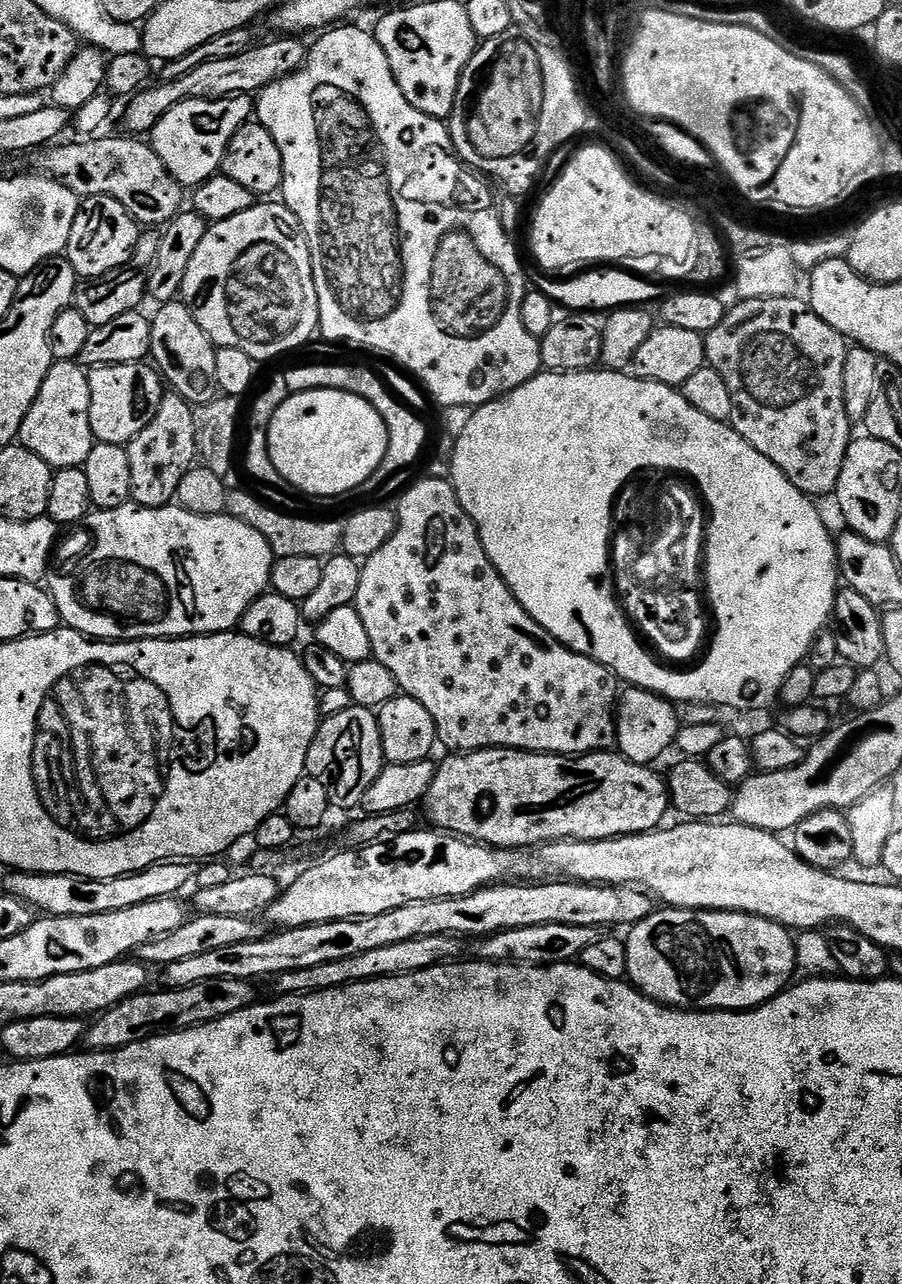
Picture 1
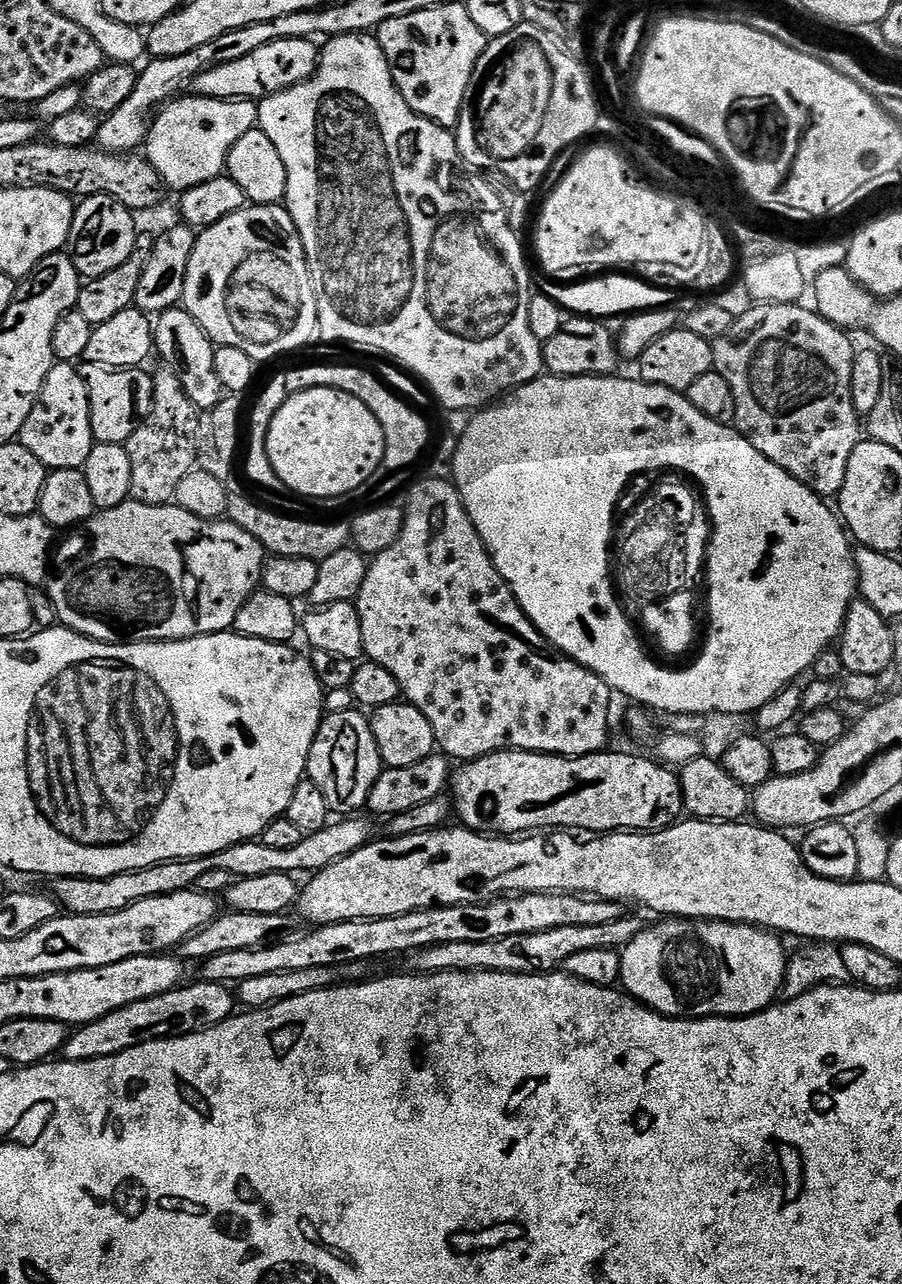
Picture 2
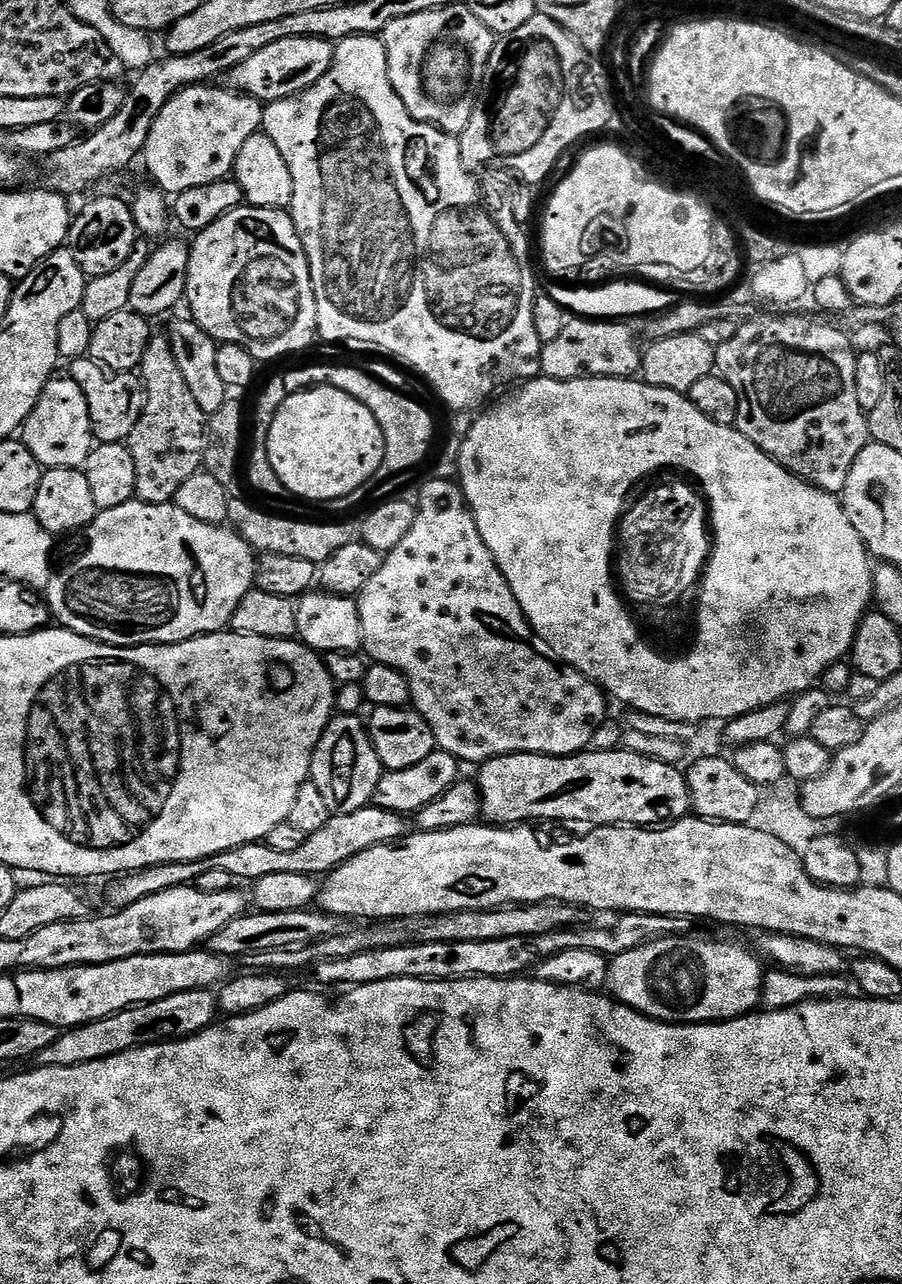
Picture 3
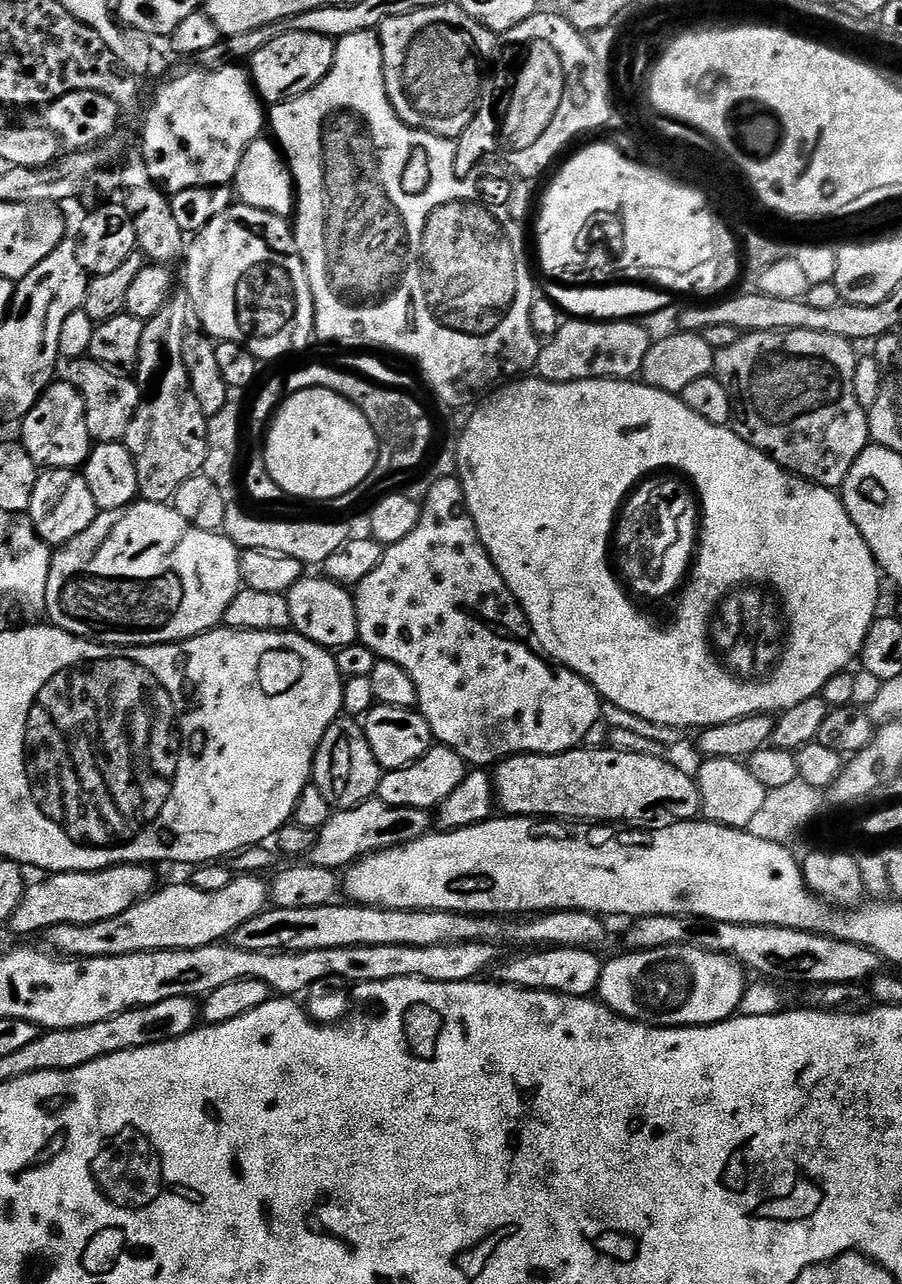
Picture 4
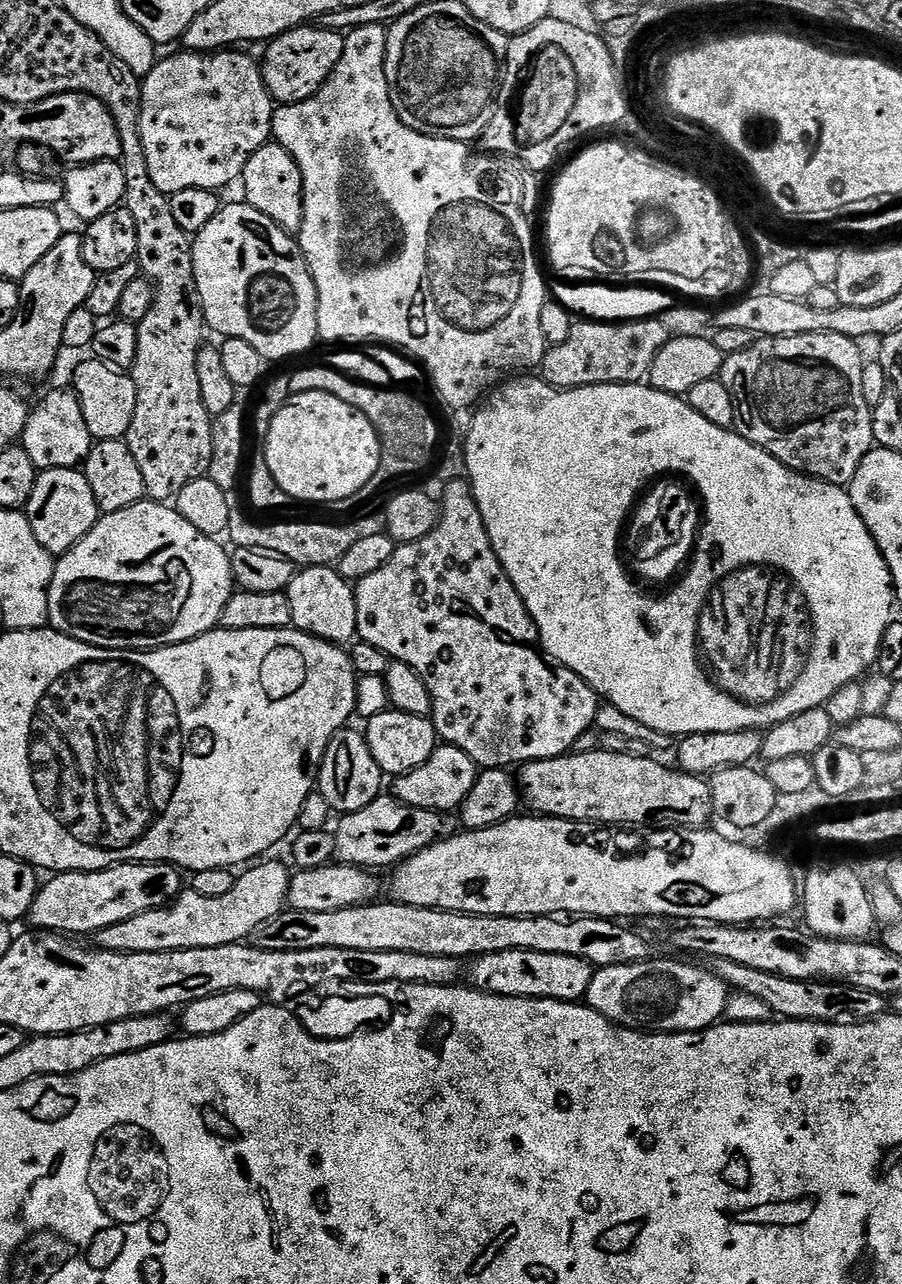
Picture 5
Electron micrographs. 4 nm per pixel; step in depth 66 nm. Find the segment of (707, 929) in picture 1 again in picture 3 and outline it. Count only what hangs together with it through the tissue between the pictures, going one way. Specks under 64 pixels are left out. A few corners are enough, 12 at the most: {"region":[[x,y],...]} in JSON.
{"region":[[664,936],[611,957],[606,988],[664,1024],[760,1004],[749,948]]}

